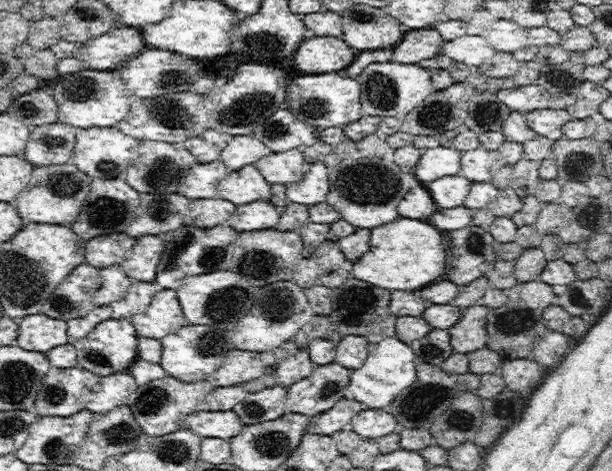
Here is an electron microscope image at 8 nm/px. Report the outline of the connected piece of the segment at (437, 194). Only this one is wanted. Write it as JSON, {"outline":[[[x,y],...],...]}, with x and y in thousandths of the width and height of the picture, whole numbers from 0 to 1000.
{"outline":[[[748,369],[708,384],[699,406],[717,444],[737,444],[758,431],[770,393],[771,386],[765,378]]]}

